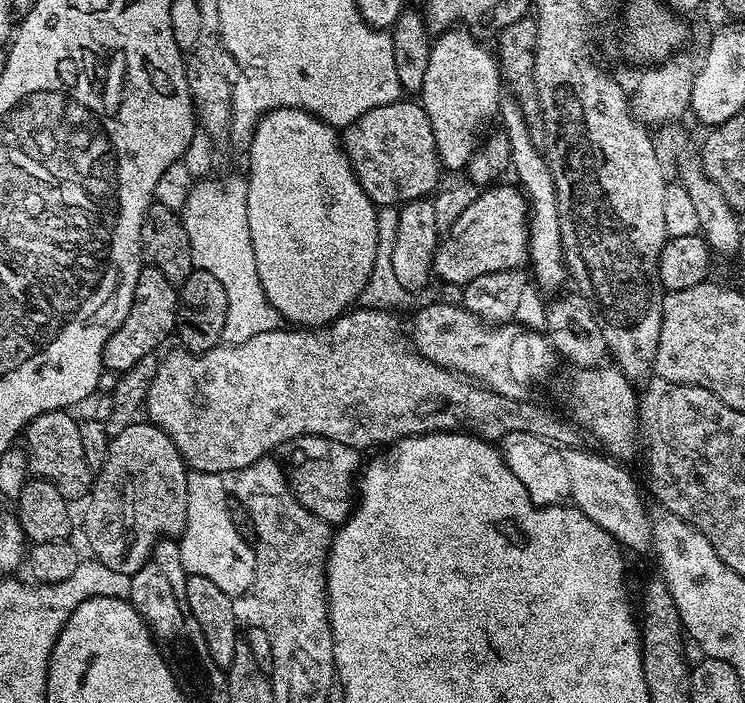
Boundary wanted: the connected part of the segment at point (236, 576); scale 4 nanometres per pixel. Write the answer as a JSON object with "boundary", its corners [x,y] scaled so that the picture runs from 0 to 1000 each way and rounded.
{"boundary":[[[254,670],[250,697],[252,743],[247,747],[242,782],[251,818],[281,821],[299,844],[313,851],[332,846],[342,817],[341,781],[325,765],[311,740],[306,720],[309,704],[299,690],[297,673]]]}

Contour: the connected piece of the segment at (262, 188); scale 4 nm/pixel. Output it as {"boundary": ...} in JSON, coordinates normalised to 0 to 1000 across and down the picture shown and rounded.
{"boundary":[[[370,154],[366,159],[357,159],[349,168],[342,188],[338,193],[336,218],[338,216],[338,246],[332,246],[333,257],[333,320],[340,341],[340,358],[345,364],[345,381],[349,385],[349,398],[354,404],[354,415],[365,432],[383,457],[391,458],[397,464],[439,464],[447,455],[455,454],[474,437],[477,427],[487,417],[490,405],[495,401],[495,393],[503,378],[505,349],[509,344],[509,327],[506,316],[506,292],[499,289],[498,280],[489,284],[494,275],[487,279],[483,276],[489,272],[482,255],[472,262],[472,257],[481,253],[478,245],[467,250],[472,238],[472,229],[462,233],[462,226],[467,223],[466,215],[459,209],[458,195],[451,193],[451,188],[444,182],[439,169],[428,164],[420,164],[417,159],[409,159],[405,154]]]}

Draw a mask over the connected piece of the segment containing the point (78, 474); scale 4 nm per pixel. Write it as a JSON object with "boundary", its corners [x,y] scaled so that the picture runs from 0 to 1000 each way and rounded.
{"boundary":[[[77,583],[74,586],[58,586],[51,595],[46,595],[35,610],[38,634],[35,644],[38,664],[44,679],[55,683],[66,683],[85,706],[93,713],[102,714],[106,706],[117,707],[126,687],[125,667],[119,666],[115,657],[115,640],[110,640],[110,617],[107,616],[107,597],[97,593],[98,587],[91,583]]]}

